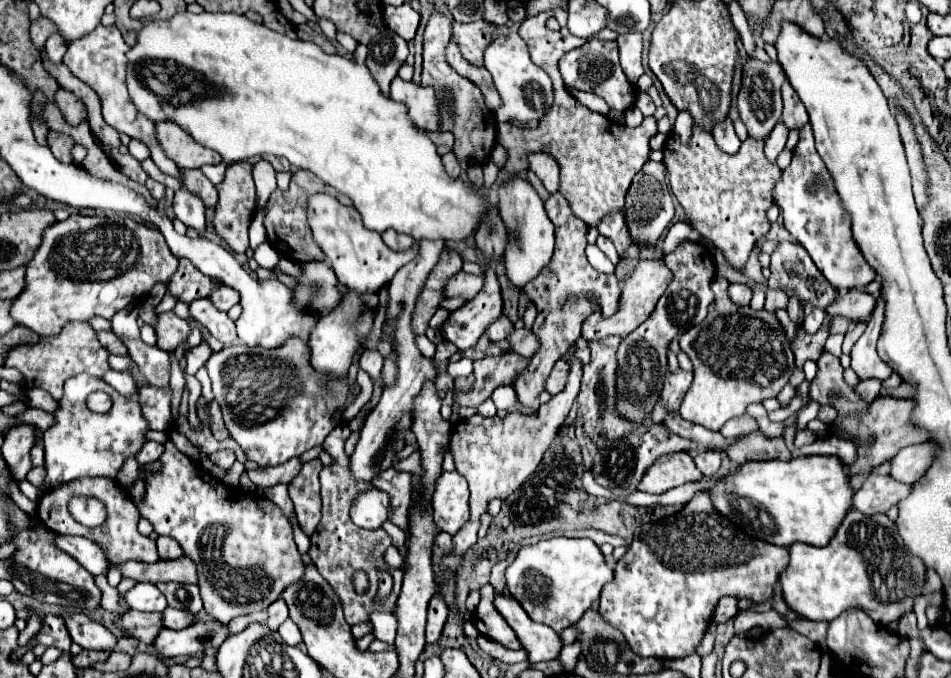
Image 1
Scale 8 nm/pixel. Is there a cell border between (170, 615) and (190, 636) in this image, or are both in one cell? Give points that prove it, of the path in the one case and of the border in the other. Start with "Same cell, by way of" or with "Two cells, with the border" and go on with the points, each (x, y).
Two cells, with the border (163, 628), (179, 630), (184, 629), (185, 627), (188, 627), (189, 625), (192, 625), (195, 622)

